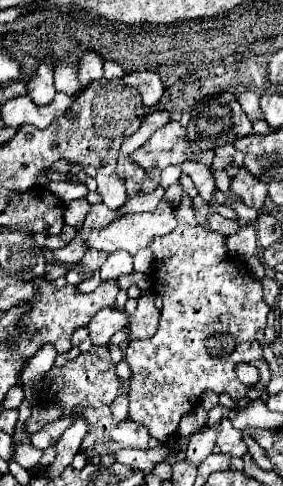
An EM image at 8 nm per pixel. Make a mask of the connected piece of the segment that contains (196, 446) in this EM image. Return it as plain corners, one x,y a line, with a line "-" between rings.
204,428
204,430
198,430
196,434
192,434
190,442
188,442
186,460
196,466
202,464
212,454
216,436
218,436
218,428

